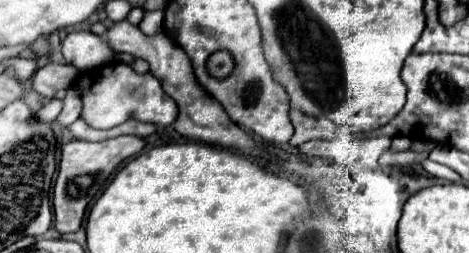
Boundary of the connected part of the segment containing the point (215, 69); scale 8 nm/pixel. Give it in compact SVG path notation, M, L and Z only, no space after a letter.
M216 52L210 56L208 60L208 72L214 76L214 78L224 78L232 72L234 68L234 60L228 52Z

